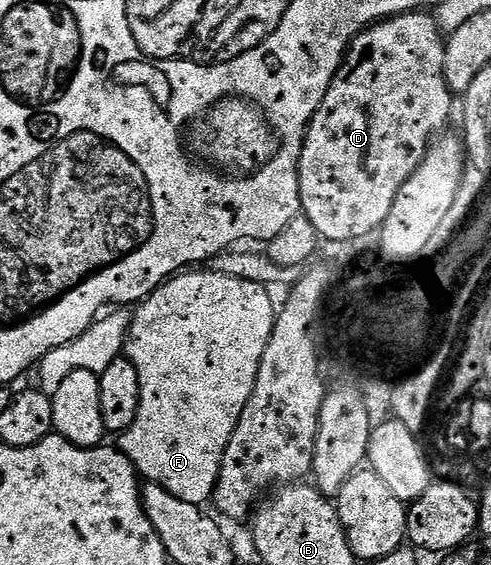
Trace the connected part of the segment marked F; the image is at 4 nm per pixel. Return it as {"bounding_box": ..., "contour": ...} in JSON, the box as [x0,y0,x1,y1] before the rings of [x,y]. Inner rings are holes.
{"bounding_box":[118,268,278,507],"contour":[[[196,268],[191,272],[181,272],[162,283],[149,298],[145,298],[135,307],[132,314],[132,326],[128,330],[126,343],[126,356],[134,364],[134,368],[138,368],[140,407],[134,424],[130,424],[130,428],[126,428],[123,434],[119,435],[118,449],[133,462],[136,466],[136,473],[141,479],[166,488],[166,492],[170,492],[172,496],[178,496],[178,500],[186,500],[186,504],[203,507],[211,503],[216,493],[216,485],[220,483],[220,469],[222,460],[226,456],[226,444],[230,444],[230,436],[234,436],[234,428],[238,428],[238,420],[254,392],[254,384],[258,380],[258,368],[262,364],[266,344],[276,326],[278,306],[277,303],[272,303],[272,298],[268,293],[270,293],[269,287],[258,284],[254,280],[226,276],[214,272],[211,268]]]}

